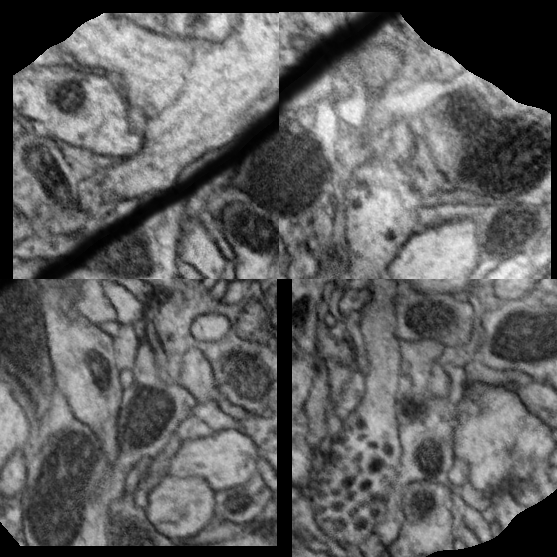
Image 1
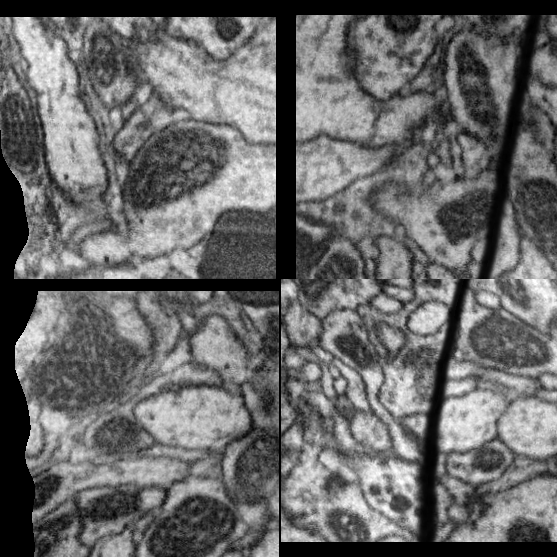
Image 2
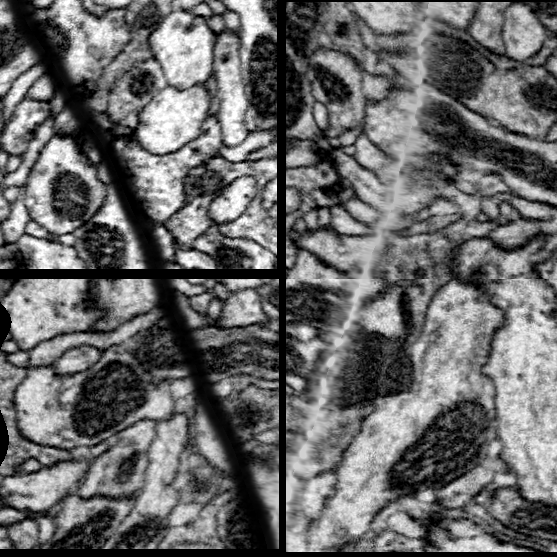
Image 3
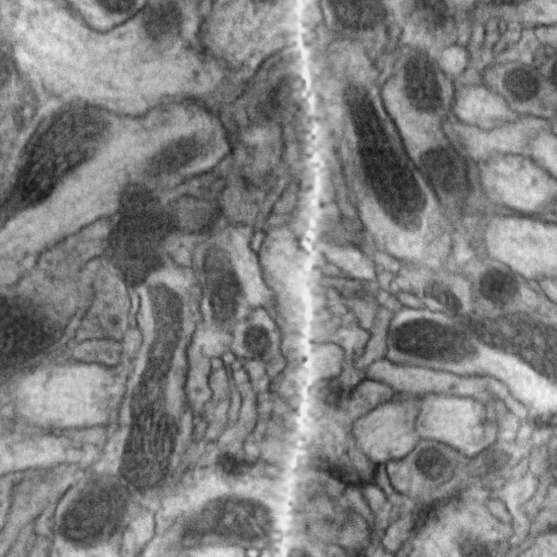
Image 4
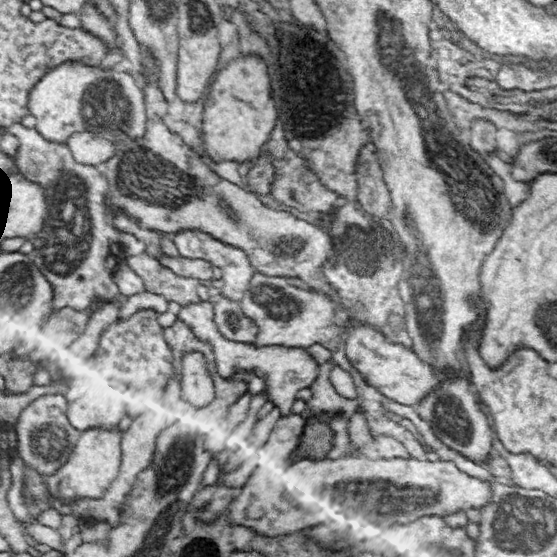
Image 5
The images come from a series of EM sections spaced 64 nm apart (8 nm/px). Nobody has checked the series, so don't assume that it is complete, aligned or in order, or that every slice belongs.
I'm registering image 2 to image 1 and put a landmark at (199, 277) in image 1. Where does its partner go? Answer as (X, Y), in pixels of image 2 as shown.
(412, 274)

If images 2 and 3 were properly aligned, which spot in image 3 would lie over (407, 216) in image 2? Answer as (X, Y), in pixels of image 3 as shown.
(426, 230)

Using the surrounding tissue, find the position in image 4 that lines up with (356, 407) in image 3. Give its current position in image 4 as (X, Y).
(103, 233)

